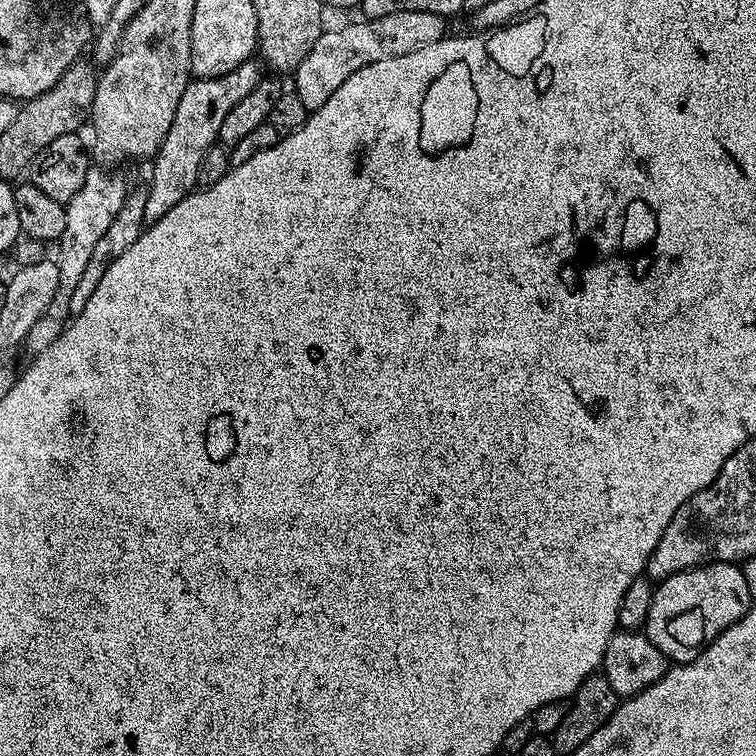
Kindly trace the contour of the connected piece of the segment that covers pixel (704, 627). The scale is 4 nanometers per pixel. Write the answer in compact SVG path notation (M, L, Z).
M713 562L699 568L688 568L668 576L655 585L656 593L650 602L646 635L669 661L688 664L718 634L738 622L752 607L754 598L746 586L743 567L736 562Z

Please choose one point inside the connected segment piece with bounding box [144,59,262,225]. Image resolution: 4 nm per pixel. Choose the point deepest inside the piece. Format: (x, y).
(197, 123)

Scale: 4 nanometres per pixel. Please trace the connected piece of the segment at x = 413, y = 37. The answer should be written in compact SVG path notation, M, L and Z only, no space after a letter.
M399 12L398 14L386 14L377 20L360 18L357 24L344 24L341 28L329 27L321 32L318 42L314 42L310 54L306 54L306 58L302 58L302 62L296 68L294 91L298 94L298 98L302 98L302 106L306 106L309 112L316 112L326 102L326 98L330 98L330 94L334 94L334 90L338 90L338 86L342 86L342 82L346 82L346 78L350 78L350 74L362 70L362 66L370 66L370 62L382 62L386 58L398 58L402 54L422 50L422 46L430 46L434 42L445 39L444 24L446 24L445 17L438 14Z

